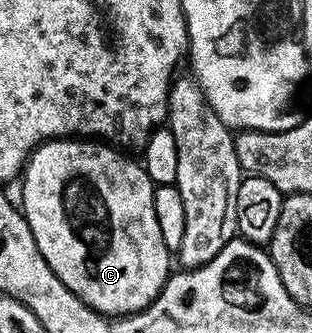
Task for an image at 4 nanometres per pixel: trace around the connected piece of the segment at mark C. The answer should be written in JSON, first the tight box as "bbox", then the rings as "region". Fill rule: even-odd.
{"bbox":[18,136,170,316],"region":[[[69,136],[66,138],[53,138],[36,147],[32,155],[28,157],[28,163],[24,165],[22,171],[24,187],[20,190],[18,202],[22,207],[24,219],[30,224],[30,232],[34,232],[38,252],[42,252],[46,264],[50,264],[54,276],[58,276],[58,280],[62,280],[62,284],[66,284],[66,288],[70,288],[70,292],[74,292],[74,296],[81,298],[97,314],[123,316],[137,314],[139,310],[145,310],[159,296],[160,290],[164,287],[164,282],[168,279],[170,273],[170,267],[168,267],[170,251],[162,240],[162,232],[158,228],[158,216],[154,216],[156,186],[150,180],[148,173],[145,172],[143,165],[137,159],[135,162],[132,158],[135,157],[129,156],[123,149],[103,140],[89,140],[79,136]]]}

